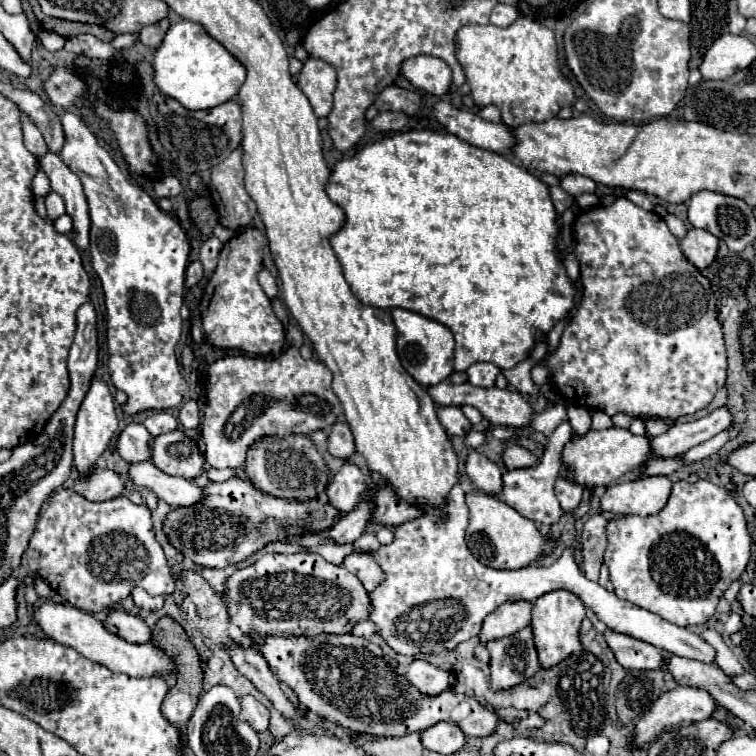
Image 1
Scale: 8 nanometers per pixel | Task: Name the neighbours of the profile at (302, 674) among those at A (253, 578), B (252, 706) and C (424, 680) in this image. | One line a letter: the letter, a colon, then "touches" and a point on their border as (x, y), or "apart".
A: touches (304, 635)
B: apart
C: touches (420, 690)

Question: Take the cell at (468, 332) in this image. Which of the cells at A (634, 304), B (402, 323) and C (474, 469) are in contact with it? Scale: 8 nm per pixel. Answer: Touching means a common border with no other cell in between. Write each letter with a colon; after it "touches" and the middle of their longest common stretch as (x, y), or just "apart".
A: touches (574, 307)
B: touches (434, 321)
C: apart

